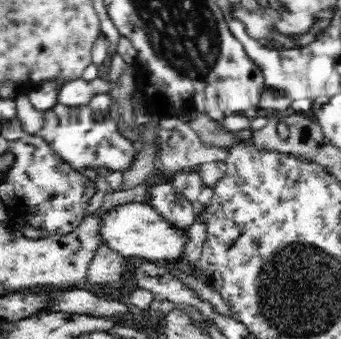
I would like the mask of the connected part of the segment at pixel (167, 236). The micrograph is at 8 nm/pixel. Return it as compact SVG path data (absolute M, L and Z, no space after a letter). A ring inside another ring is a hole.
M148 202L121 203L111 209L99 210L99 238L108 249L123 258L181 262L186 241L185 232L169 227L161 214Z

